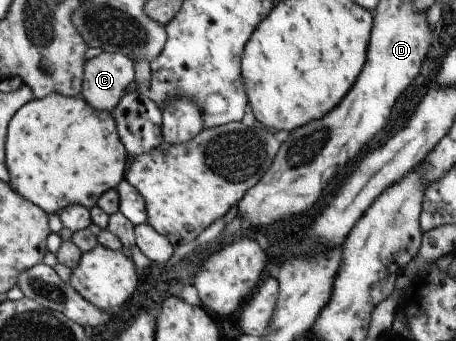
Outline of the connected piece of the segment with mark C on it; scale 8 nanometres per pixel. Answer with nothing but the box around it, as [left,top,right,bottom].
[78,52,134,112]

